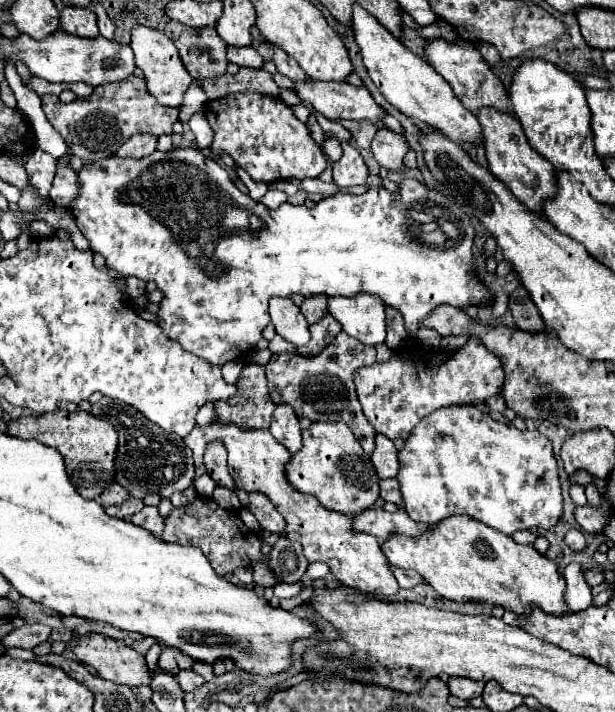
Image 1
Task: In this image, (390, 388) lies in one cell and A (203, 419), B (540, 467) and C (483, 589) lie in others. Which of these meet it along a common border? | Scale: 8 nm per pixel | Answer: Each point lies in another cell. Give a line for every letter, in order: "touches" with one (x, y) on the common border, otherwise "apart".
A: apart
B: touches (435, 411)
C: apart

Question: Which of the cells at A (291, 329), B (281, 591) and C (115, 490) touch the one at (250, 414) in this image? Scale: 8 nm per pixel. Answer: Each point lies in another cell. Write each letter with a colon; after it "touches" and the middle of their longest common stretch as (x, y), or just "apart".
A: apart
B: apart
C: apart

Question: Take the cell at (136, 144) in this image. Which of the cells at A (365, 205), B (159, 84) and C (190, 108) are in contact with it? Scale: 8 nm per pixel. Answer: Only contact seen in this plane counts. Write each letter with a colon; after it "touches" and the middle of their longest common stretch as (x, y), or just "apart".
A: touches (135, 157)
B: apart
C: apart

